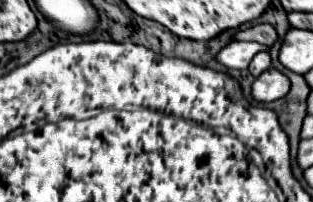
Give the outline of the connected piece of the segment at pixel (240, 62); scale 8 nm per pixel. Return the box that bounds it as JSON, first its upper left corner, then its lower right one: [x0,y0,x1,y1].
[216,42,268,70]

